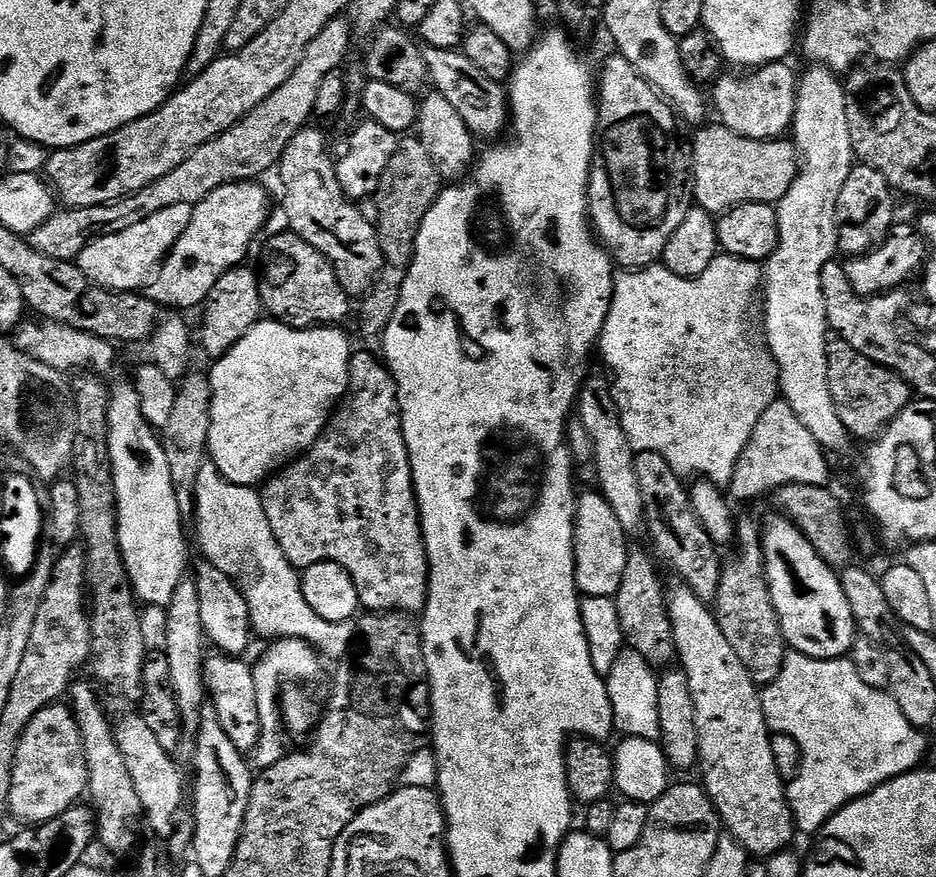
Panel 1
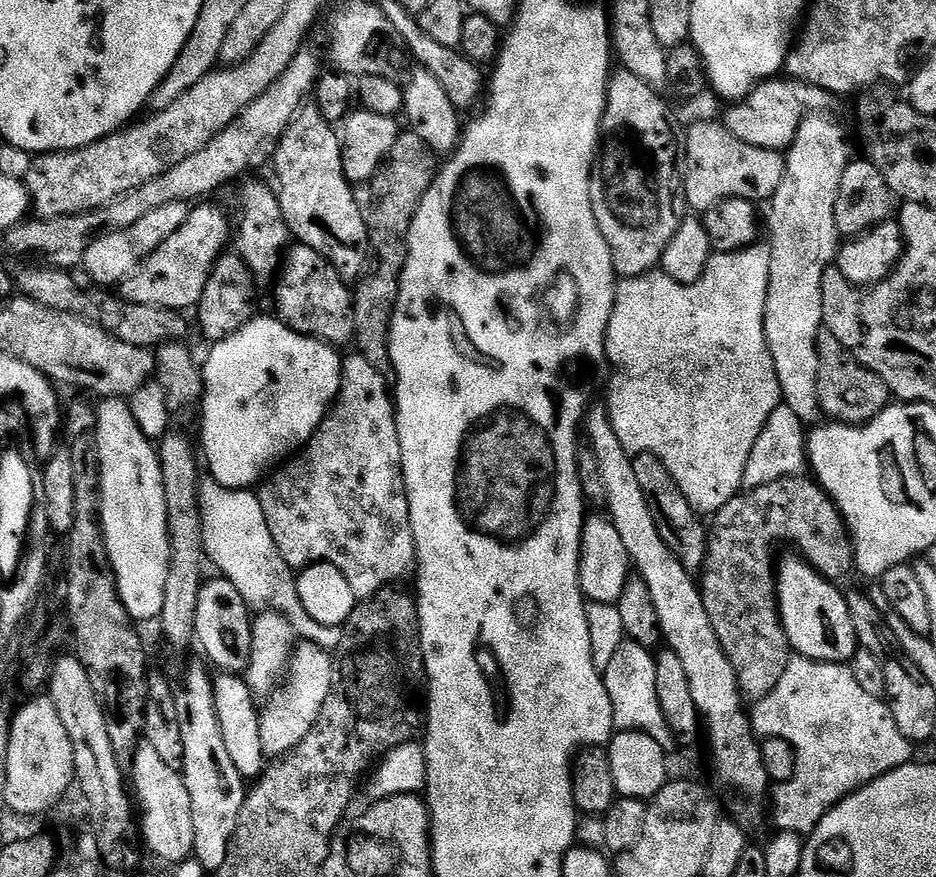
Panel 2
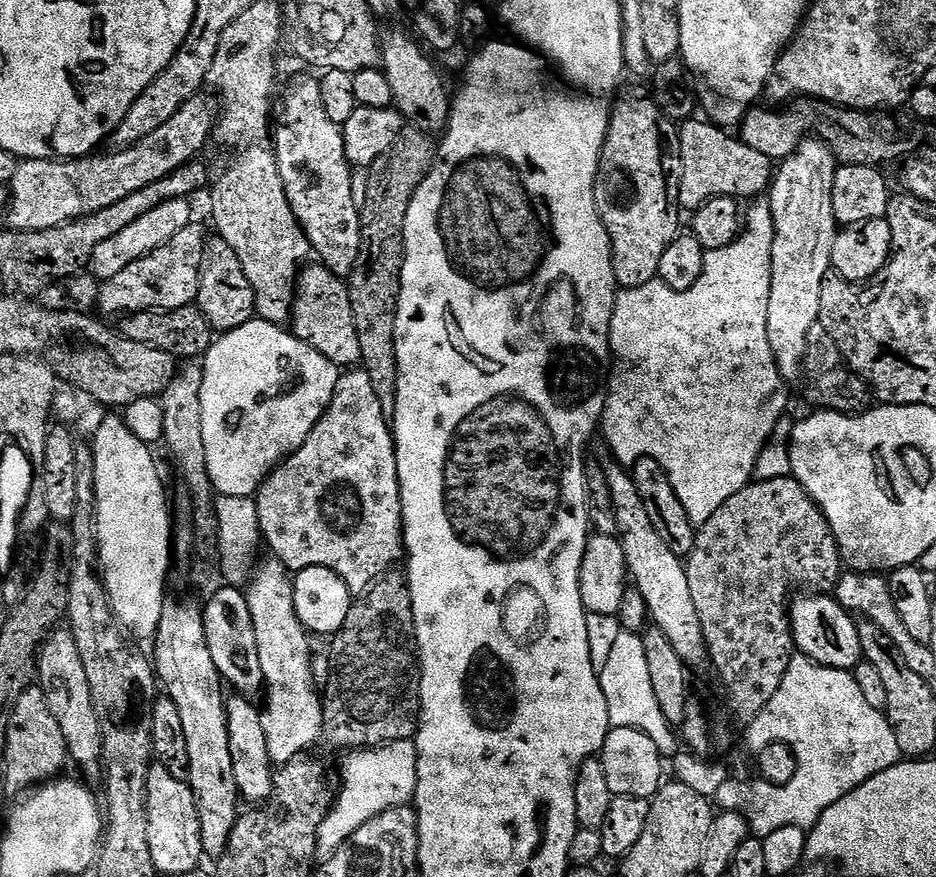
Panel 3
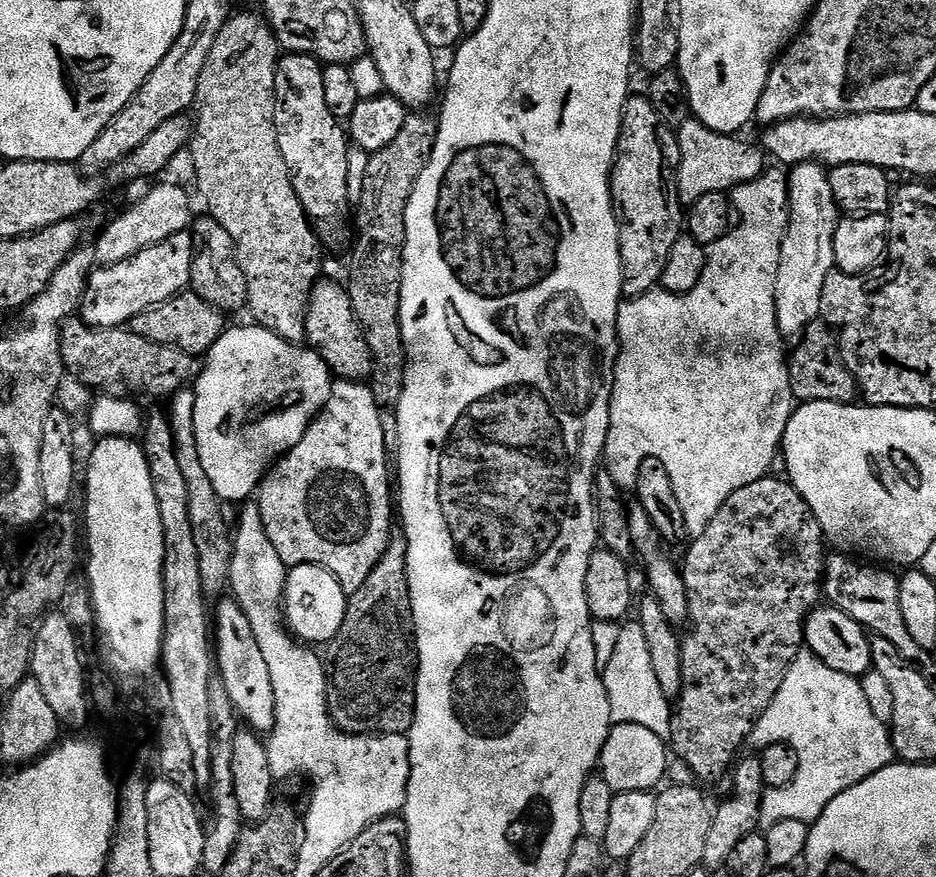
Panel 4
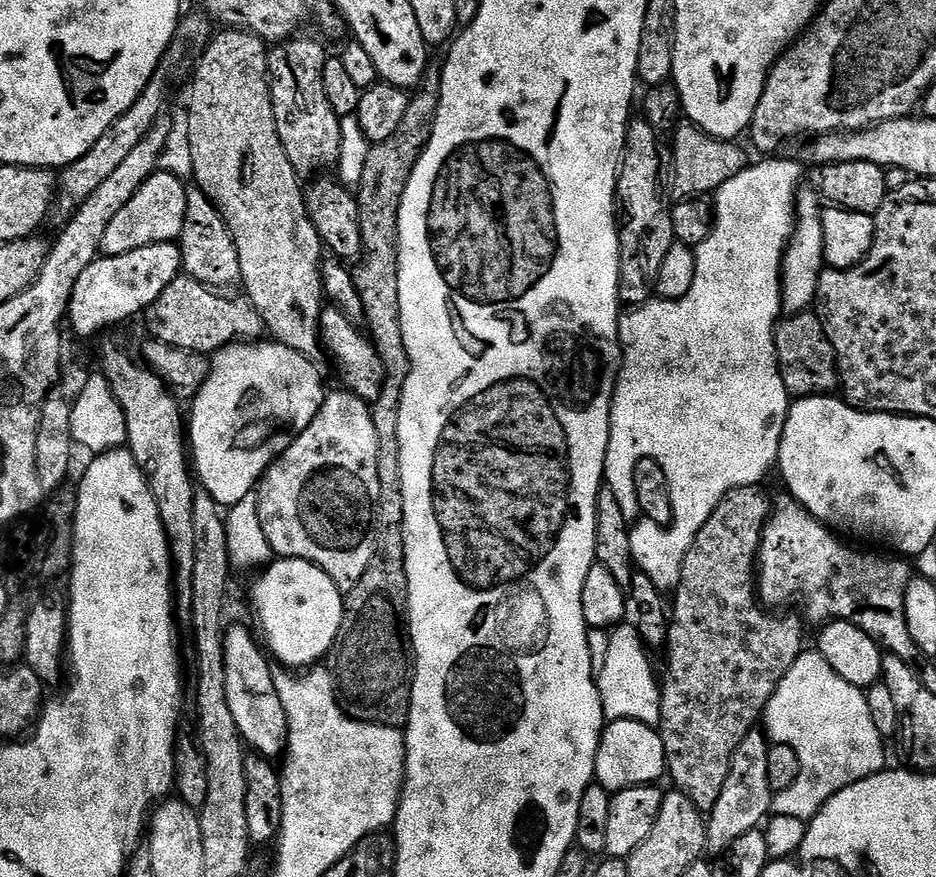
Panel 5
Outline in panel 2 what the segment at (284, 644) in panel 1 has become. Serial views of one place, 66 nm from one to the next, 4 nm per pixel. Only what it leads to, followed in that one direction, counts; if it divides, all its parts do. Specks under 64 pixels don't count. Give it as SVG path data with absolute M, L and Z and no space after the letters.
M299 641L293 649L289 660L288 671L284 678L286 692L275 691L272 695L272 704L263 705L260 714L262 750L267 759L279 759L295 746L301 744L310 734L325 705L326 698L332 692L335 676L335 661L331 653L316 643Z

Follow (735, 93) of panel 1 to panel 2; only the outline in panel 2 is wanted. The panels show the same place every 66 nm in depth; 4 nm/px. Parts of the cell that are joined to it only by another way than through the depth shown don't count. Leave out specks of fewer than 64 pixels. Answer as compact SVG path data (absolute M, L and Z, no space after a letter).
M791 78L780 79L760 81L746 99L737 100L729 107L732 109L722 117L722 123L730 130L730 134L734 134L734 138L742 138L742 142L750 142L750 146L762 146L766 150L783 153L794 142L794 138L798 134L798 126L804 121L805 116L827 113L828 107L834 103L832 93L822 90L818 86Z

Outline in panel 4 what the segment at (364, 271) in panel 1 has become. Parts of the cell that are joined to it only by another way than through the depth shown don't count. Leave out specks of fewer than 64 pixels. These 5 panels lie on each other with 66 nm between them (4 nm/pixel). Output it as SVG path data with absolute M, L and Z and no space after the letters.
M281 55L280 62L276 66L276 133L282 158L286 158L294 194L298 194L298 202L302 202L309 220L316 229L316 235L320 238L321 245L325 249L344 247L347 249L354 236L354 228L350 223L350 201L346 186L350 137L345 125L336 120L334 114L330 114L329 108L326 107L326 97L322 87L323 73L324 68L315 56Z

